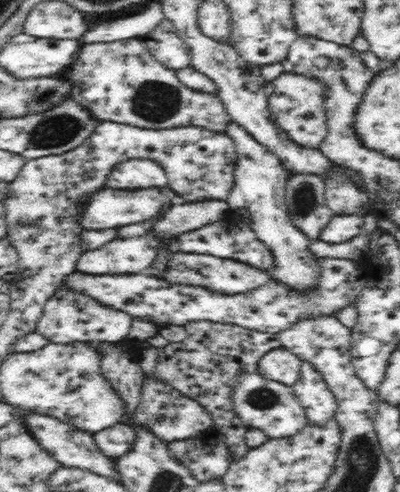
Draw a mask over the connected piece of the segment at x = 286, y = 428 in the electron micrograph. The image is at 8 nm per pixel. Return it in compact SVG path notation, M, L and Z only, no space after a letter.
M258 371L256 373L240 373L238 385L232 389L234 412L242 418L244 425L260 429L269 438L280 439L296 435L308 425L308 416L298 401L294 390L282 382L266 379Z

